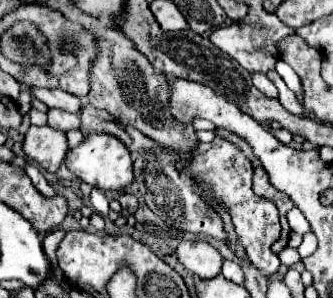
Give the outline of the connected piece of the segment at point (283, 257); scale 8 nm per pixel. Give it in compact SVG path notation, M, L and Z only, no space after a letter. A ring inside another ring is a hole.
M289 246L280 252L278 257L281 263L285 264L289 268L291 268L294 264L302 261L302 258L300 257L297 249L291 248Z

